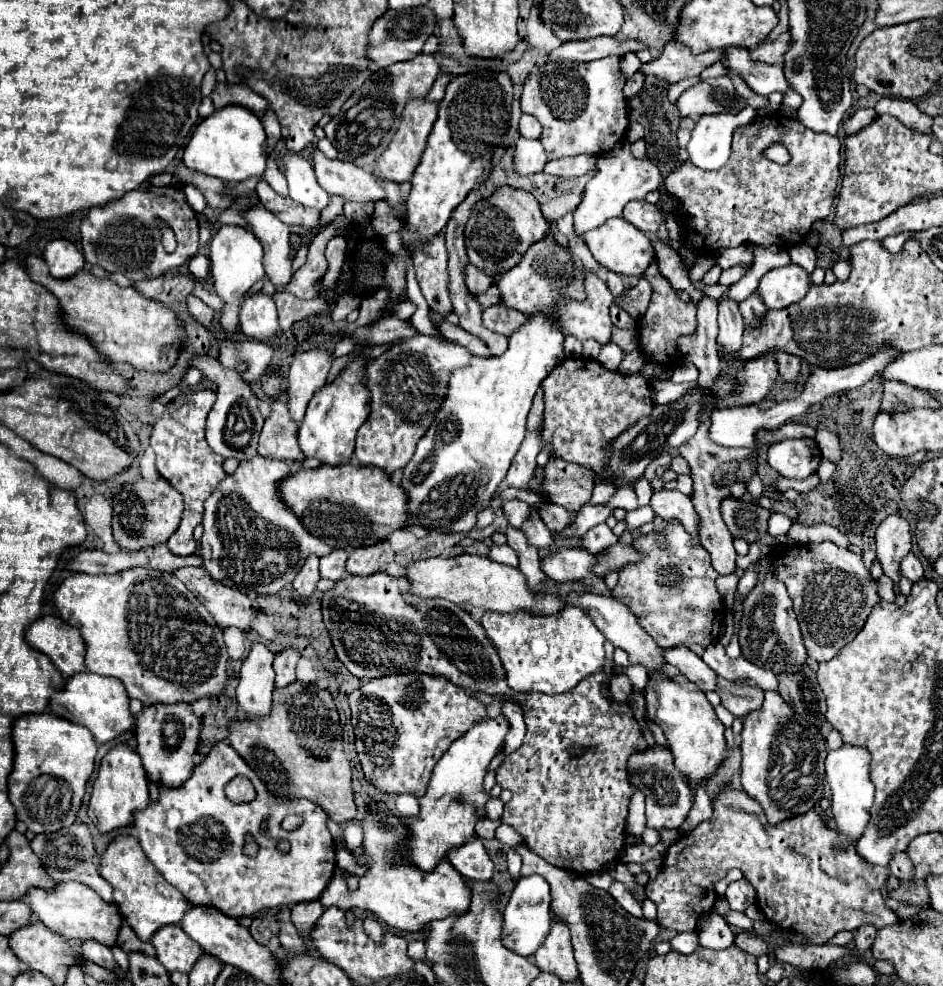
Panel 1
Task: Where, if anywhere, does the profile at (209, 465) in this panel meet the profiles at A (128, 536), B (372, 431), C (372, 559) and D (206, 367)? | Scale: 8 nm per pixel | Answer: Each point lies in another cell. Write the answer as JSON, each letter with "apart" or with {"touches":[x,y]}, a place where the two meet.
{"A":{"touches":[182,504]},"B":"apart","C":"apart","D":{"touches":[205,430]}}

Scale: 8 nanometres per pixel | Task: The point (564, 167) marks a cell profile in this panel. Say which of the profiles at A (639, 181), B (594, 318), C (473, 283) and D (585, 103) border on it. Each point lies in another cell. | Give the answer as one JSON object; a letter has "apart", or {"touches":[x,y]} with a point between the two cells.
{"A":{"touches":[596,163]},"B":"apart","C":"apart","D":{"touches":[574,156]}}

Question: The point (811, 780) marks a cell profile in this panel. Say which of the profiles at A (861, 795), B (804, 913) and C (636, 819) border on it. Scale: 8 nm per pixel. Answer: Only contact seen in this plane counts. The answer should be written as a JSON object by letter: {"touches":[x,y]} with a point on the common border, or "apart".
{"A":{"touches":[824,767]},"B":{"touches":[795,816]},"C":"apart"}

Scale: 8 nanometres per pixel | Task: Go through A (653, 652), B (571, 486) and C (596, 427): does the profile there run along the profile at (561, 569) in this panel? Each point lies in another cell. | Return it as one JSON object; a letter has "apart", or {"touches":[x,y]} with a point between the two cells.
{"A":{"touches":[599,593]},"B":"apart","C":"apart"}

